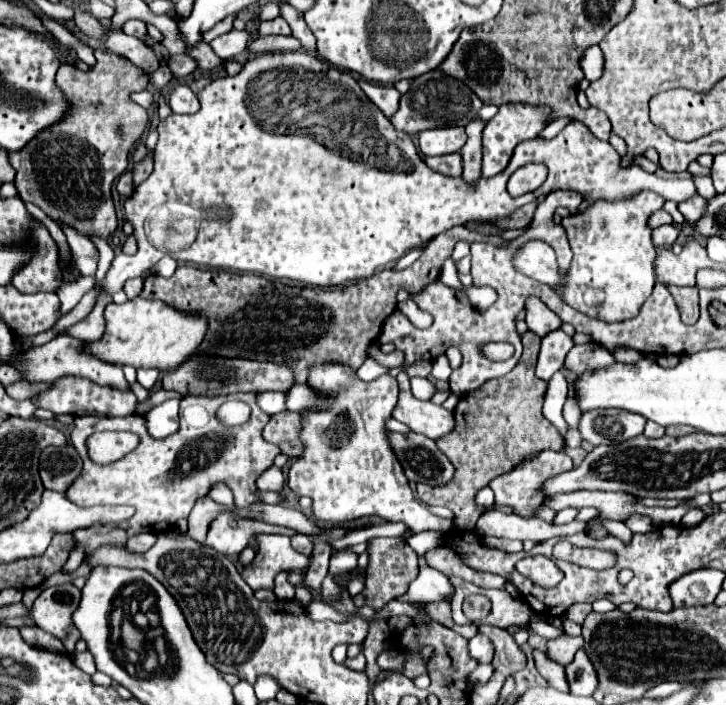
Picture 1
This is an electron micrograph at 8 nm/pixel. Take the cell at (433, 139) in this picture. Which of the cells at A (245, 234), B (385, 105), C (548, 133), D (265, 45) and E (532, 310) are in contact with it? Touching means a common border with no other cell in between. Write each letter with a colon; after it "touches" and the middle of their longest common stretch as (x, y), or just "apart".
A: touches (420, 152)
B: apart
C: apart
D: apart
E: apart

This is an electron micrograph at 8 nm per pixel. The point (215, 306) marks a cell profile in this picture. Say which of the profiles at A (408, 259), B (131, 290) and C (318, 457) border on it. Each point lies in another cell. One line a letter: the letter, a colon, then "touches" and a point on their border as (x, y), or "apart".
A: touches (409, 265)
B: touches (142, 288)
C: touches (327, 363)

